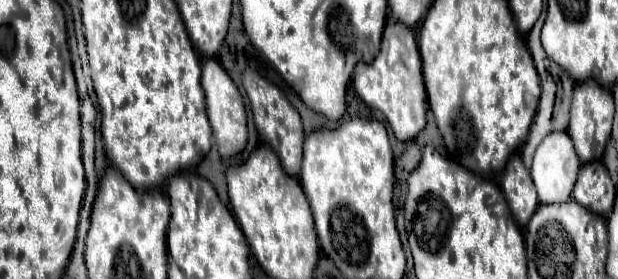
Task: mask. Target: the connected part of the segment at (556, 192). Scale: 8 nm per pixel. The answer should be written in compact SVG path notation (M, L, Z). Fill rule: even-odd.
M551 132L543 144L539 144L533 166L531 166L531 176L539 194L541 204L555 204L555 202L569 202L571 200L571 190L575 186L575 178L579 174L581 162L575 154L575 148L571 146L571 138L567 132Z

